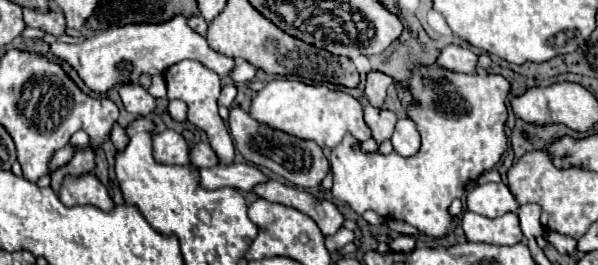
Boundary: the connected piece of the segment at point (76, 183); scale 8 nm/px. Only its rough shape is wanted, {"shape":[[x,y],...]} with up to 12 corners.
{"shape":[[94,174],[64,176],[60,200],[68,206],[112,208]]}

